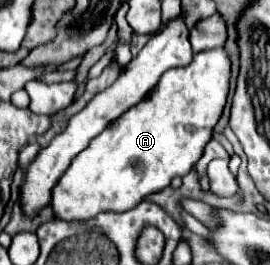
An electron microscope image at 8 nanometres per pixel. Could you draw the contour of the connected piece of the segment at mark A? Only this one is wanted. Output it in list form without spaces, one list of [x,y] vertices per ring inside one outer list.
[[[213,49],[193,55],[187,67],[165,71],[143,101],[125,111],[73,159],[53,187],[55,217],[87,221],[105,211],[125,213],[147,195],[165,189],[173,177],[187,175],[203,155],[203,147],[225,107],[229,67],[225,49]]]

